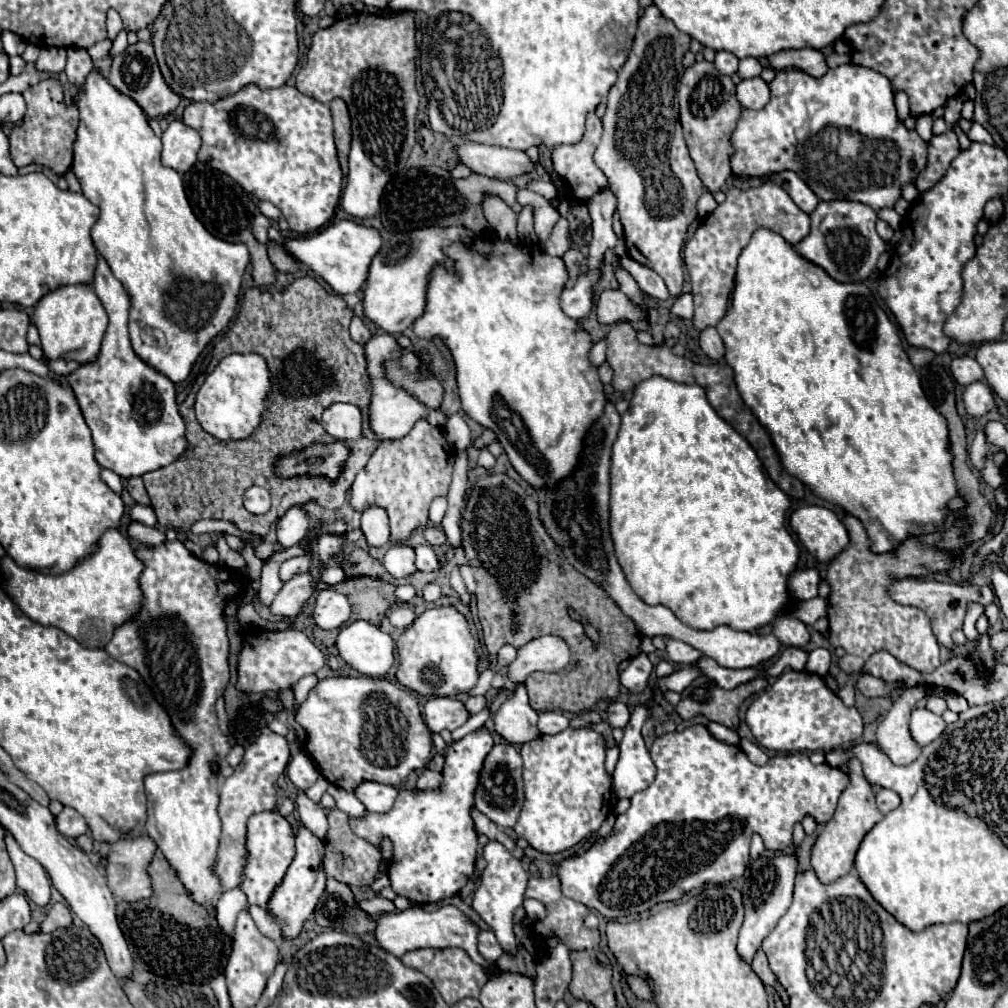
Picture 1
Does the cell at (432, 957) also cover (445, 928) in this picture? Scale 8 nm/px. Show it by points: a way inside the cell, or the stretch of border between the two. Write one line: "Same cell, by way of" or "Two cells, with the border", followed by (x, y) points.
Two cells, with the border (400, 959), (406, 952), (420, 948), (461, 948), (468, 953), (468, 956), (470, 956), (475, 964), (480, 964), (489, 973), (489, 977)

